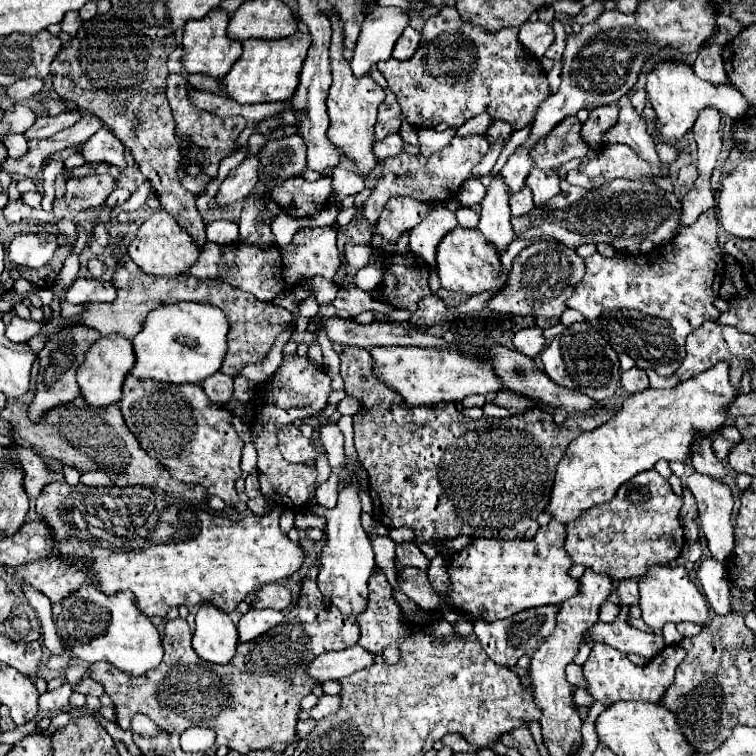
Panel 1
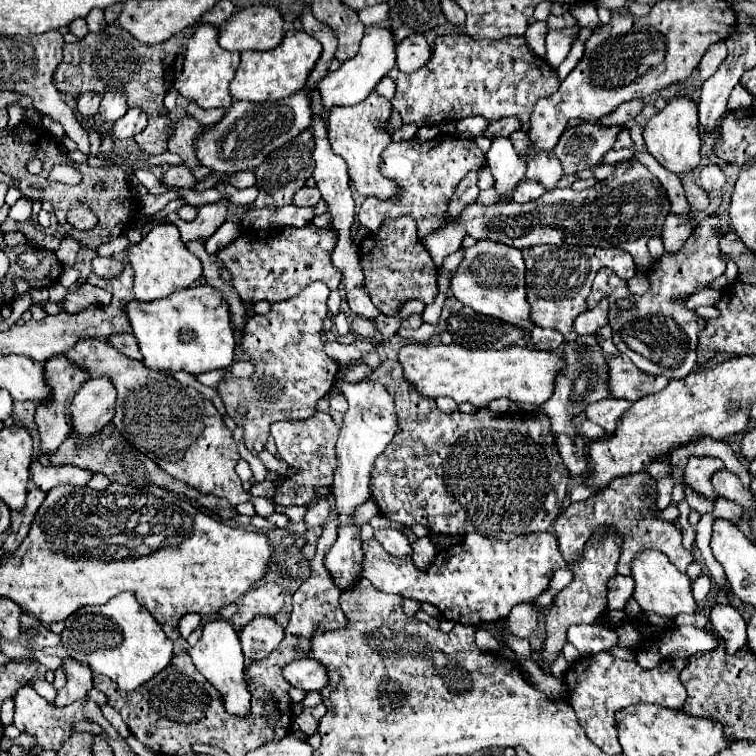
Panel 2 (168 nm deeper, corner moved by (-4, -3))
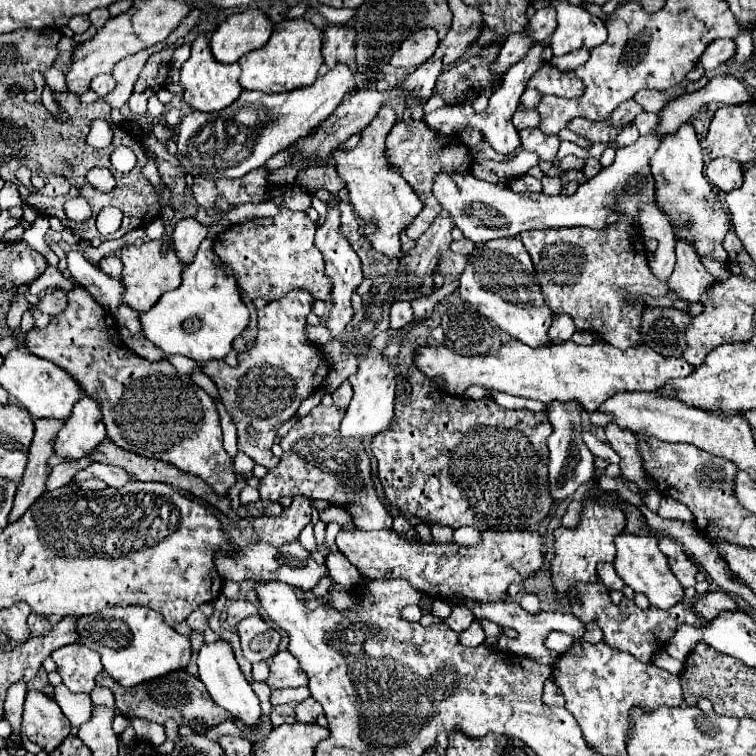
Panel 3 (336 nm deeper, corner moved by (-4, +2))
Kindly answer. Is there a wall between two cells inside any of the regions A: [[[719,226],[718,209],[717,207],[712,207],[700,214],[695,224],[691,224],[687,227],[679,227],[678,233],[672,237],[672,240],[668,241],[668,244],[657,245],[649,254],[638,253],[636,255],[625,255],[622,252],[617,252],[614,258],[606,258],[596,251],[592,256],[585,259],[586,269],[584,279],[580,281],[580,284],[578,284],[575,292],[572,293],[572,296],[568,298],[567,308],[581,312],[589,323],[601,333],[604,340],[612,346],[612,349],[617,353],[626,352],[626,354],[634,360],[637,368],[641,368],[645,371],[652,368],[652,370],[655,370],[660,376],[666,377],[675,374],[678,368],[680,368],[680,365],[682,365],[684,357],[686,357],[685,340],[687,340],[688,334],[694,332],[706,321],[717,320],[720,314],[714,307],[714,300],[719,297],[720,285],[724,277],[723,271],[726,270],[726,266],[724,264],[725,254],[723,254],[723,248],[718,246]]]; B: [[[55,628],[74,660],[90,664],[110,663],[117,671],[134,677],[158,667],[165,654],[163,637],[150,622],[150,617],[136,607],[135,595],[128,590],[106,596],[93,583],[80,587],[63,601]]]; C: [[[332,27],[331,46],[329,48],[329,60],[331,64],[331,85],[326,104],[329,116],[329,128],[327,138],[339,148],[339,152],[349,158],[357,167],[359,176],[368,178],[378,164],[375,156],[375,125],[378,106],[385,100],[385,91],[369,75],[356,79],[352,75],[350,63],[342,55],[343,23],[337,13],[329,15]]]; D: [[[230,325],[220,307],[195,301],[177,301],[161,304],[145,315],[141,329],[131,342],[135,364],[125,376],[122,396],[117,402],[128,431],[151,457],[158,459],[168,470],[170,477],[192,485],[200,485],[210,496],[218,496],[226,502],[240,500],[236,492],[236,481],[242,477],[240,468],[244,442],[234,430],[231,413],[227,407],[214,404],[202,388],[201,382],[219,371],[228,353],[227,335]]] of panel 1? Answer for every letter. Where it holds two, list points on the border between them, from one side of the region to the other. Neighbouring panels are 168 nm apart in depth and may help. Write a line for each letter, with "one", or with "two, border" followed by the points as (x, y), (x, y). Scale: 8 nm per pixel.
A: one
B: one
C: one
D: two, border (129, 373), (140, 378), (153, 378), (171, 383), (190, 382), (200, 384)

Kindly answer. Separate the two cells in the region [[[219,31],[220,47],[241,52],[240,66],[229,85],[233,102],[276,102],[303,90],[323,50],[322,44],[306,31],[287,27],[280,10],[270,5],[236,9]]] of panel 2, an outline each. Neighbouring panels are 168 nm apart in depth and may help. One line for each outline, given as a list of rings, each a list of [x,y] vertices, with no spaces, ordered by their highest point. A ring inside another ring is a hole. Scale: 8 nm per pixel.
[[[258,4],[236,9],[224,26],[219,27],[219,44],[228,51],[268,51],[282,43],[286,27],[276,7]]]
[[[286,27],[282,43],[268,51],[247,50],[241,52],[241,63],[236,76],[230,82],[229,90],[233,102],[251,101],[251,103],[276,102],[303,90],[312,69],[316,66],[322,44],[304,30]]]

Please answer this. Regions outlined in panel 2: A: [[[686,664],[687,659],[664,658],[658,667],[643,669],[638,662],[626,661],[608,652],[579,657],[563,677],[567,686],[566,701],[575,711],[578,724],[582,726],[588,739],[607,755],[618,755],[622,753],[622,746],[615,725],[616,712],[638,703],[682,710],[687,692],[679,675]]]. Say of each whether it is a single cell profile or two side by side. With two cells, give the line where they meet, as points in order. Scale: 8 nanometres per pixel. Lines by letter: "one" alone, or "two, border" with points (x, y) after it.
A: one

